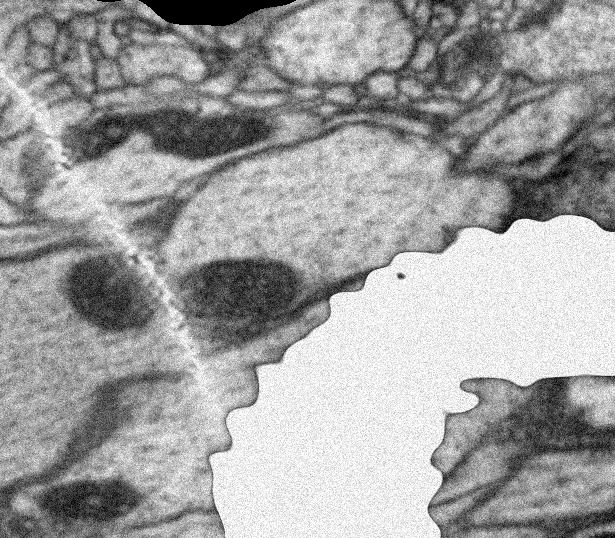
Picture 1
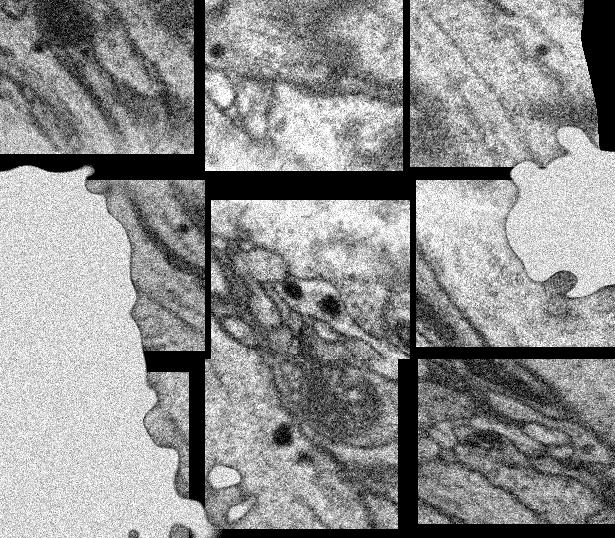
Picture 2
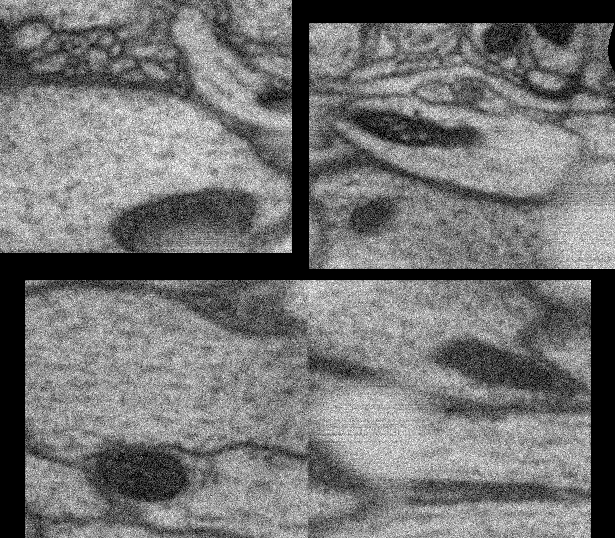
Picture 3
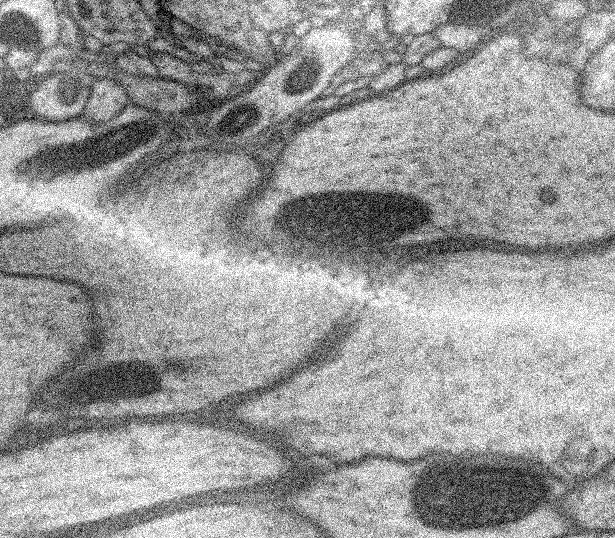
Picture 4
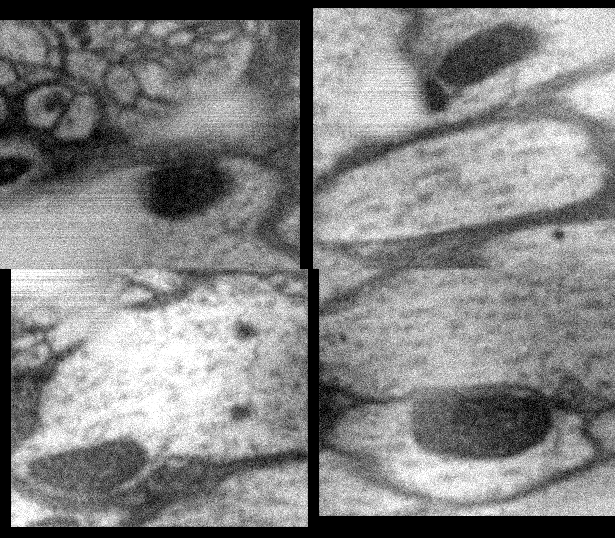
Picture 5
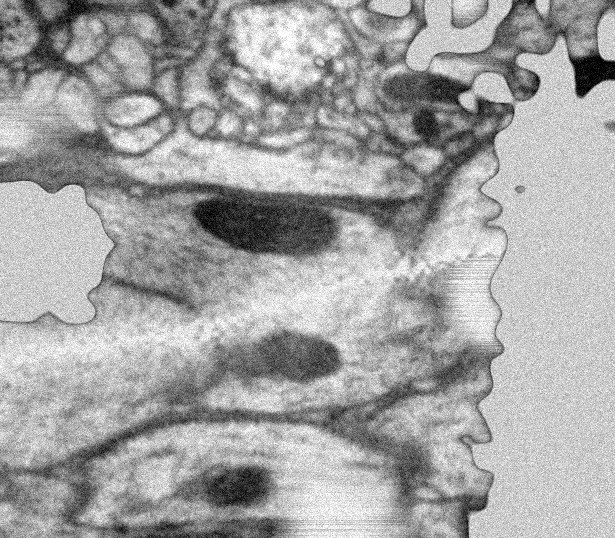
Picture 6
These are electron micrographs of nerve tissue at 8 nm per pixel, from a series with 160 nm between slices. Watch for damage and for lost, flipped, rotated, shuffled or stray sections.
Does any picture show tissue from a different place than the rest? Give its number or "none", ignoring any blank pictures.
2

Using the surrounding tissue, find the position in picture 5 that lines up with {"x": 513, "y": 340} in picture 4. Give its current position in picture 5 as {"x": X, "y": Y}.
{"x": 502, "y": 304}

